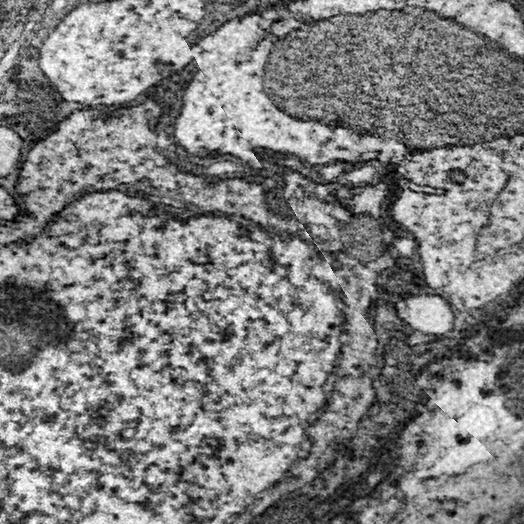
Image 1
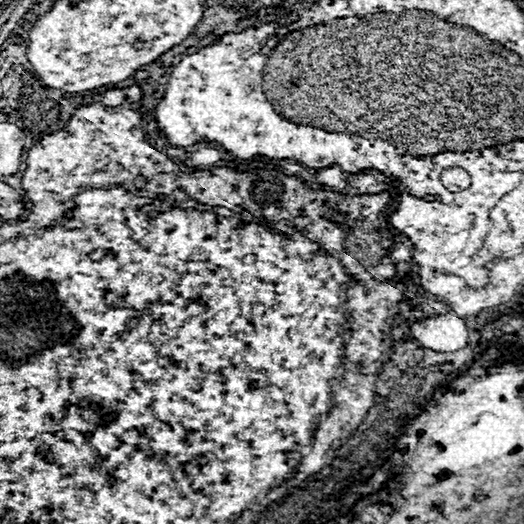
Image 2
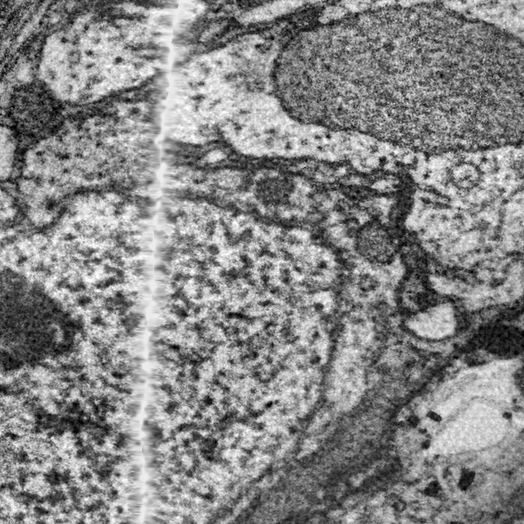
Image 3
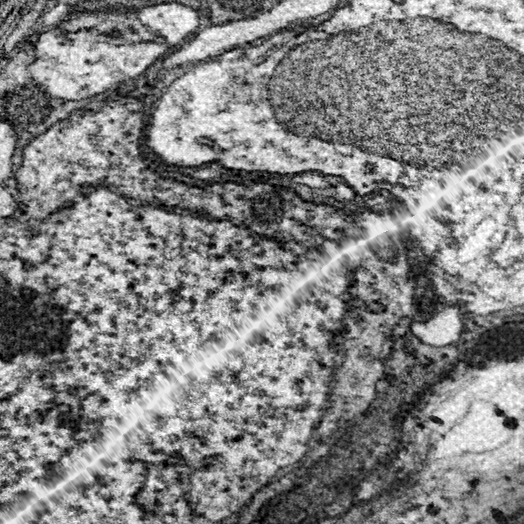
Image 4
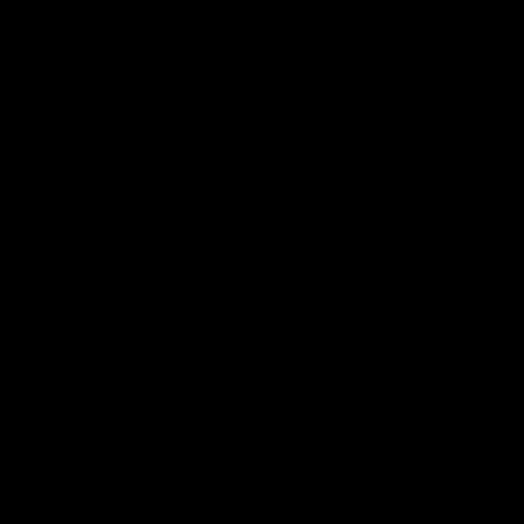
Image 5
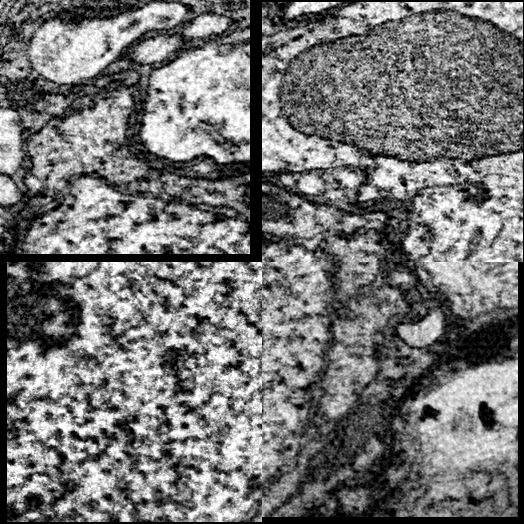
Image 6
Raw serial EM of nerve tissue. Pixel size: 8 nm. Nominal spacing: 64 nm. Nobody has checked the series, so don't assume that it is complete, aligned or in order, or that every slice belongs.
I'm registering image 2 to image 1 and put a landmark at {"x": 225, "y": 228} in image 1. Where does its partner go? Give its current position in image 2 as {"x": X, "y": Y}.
{"x": 227, "y": 224}

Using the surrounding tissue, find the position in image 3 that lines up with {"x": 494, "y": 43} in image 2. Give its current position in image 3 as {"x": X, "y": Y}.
{"x": 503, "y": 40}

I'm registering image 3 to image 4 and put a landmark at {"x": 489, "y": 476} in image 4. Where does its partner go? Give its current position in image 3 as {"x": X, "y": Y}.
{"x": 483, "y": 473}

